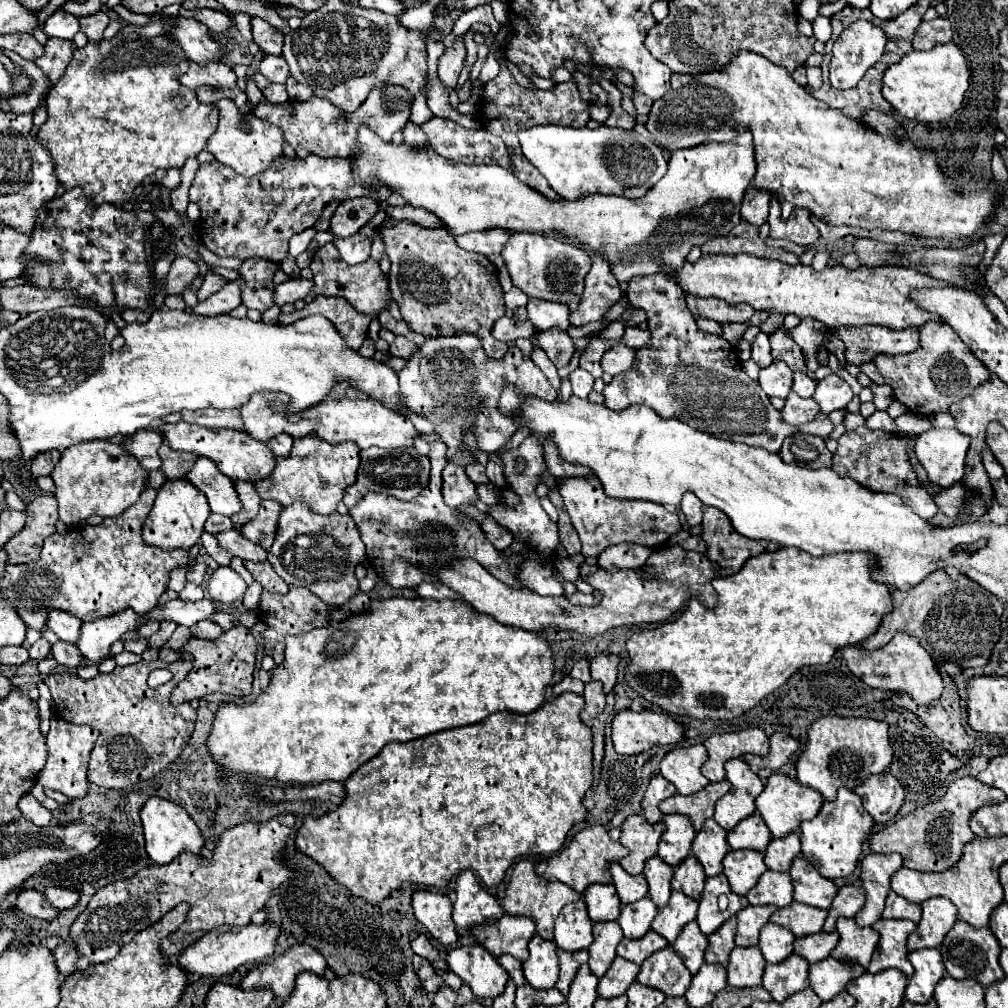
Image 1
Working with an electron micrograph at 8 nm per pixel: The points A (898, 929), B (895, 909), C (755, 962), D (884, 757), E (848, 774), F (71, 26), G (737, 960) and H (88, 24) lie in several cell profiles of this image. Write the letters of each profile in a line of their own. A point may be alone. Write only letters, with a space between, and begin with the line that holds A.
A
B
C G
D E
F
H

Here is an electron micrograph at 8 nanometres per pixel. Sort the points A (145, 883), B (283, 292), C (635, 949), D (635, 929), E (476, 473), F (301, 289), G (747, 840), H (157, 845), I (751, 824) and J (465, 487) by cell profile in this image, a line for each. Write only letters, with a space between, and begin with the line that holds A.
A
B F
C
D
E
G I
H
J

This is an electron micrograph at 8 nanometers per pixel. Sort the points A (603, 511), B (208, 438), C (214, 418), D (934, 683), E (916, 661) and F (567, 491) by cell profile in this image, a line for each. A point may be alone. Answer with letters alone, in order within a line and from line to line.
A F
B
C
D E

